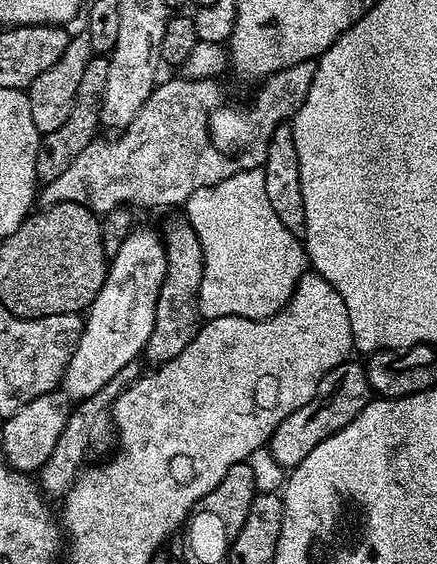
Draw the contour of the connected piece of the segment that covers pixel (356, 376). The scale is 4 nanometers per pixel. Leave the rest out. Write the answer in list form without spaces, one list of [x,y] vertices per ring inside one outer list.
[[[345,361],[340,367],[328,371],[328,375],[320,379],[314,398],[304,403],[304,407],[292,411],[292,415],[288,415],[288,419],[284,419],[280,427],[276,427],[272,438],[272,452],[276,463],[280,463],[283,469],[289,471],[305,466],[316,443],[324,443],[324,439],[348,427],[348,423],[352,423],[352,419],[356,419],[356,415],[360,415],[360,411],[371,404],[370,381],[366,378],[366,369],[357,365],[356,361]]]

